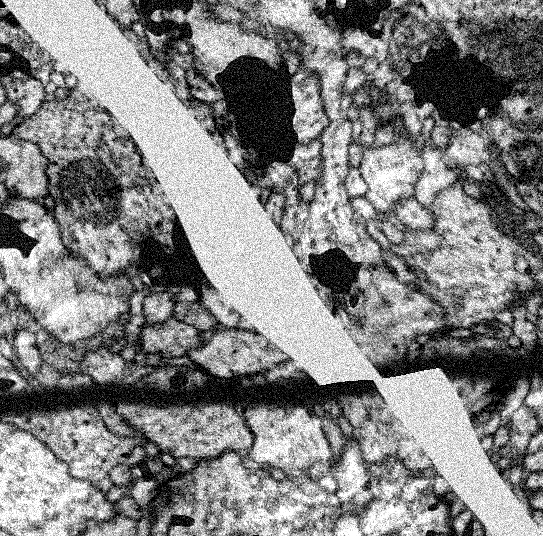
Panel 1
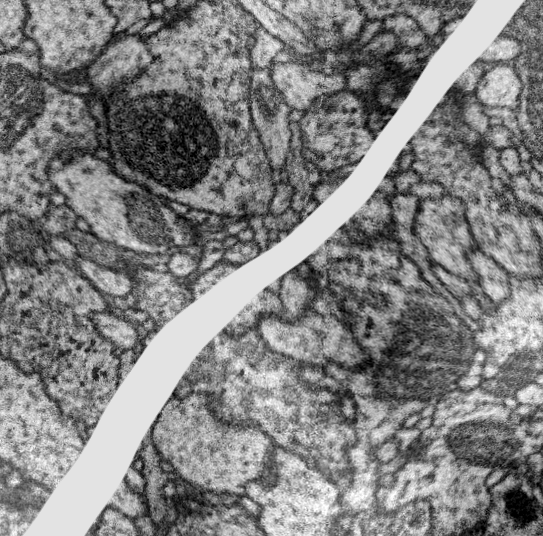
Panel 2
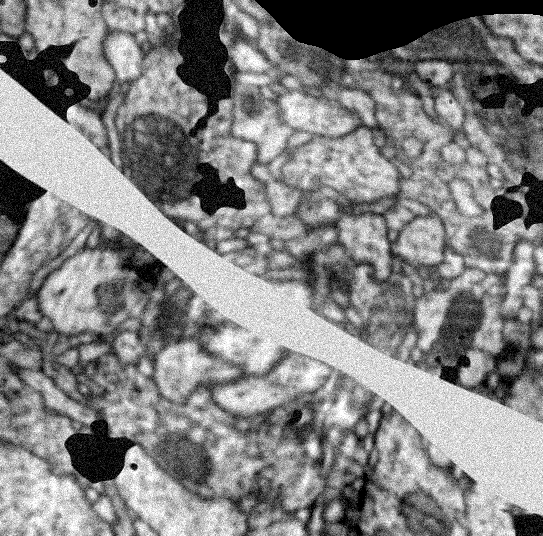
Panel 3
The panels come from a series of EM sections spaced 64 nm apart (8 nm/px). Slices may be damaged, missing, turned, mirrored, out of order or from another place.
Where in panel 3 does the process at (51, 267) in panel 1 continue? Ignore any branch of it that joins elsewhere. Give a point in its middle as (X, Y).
(86, 299)

